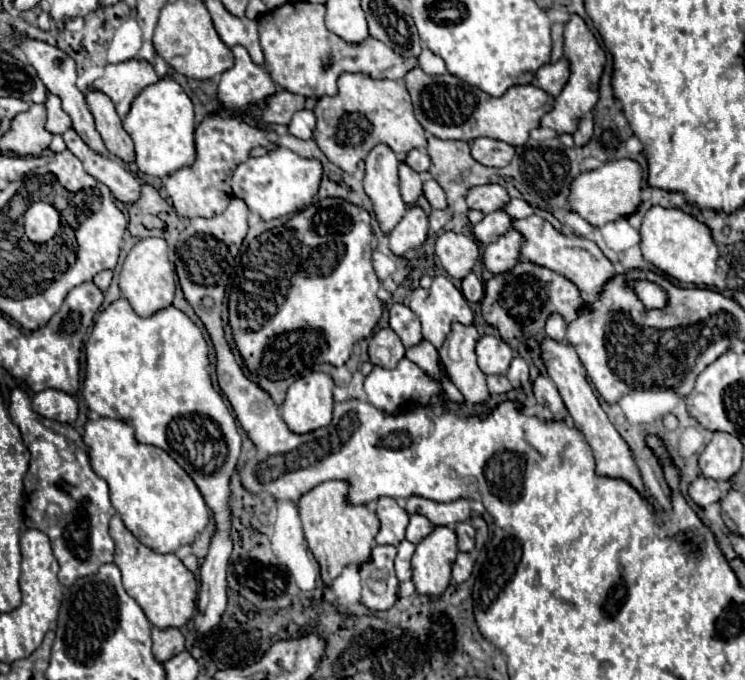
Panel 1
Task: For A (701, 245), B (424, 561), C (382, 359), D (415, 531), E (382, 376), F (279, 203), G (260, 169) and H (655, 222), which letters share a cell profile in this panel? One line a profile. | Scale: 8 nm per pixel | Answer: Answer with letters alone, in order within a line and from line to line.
A H
B
C
D
E
F G

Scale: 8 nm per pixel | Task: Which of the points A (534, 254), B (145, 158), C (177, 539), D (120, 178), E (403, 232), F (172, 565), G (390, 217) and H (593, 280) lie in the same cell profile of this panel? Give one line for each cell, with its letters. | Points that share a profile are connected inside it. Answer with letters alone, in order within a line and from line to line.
A H
B
C
D
E
F
G

